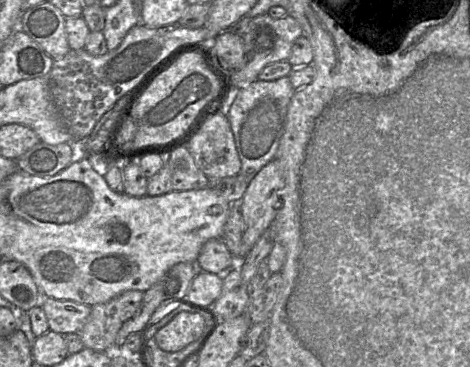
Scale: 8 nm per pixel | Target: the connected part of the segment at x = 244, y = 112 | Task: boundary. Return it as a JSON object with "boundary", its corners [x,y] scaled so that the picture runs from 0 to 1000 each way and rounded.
{"boundary":[[[606,207],[581,221],[543,218],[500,243],[498,256],[485,256],[477,294],[513,439],[504,477],[515,477],[526,499],[583,433],[604,362],[613,289],[628,248],[615,207]]]}

